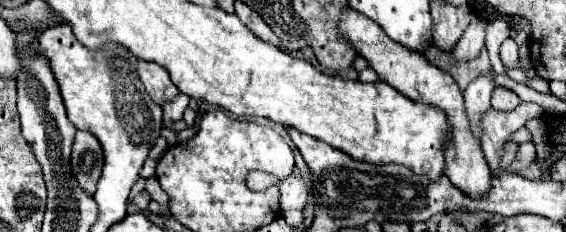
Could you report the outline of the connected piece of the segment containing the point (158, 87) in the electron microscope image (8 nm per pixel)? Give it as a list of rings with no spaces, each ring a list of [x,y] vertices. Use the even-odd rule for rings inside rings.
[[[140,61],[138,63],[138,75],[140,75],[148,95],[158,105],[164,105],[166,101],[176,99],[176,95],[180,93],[178,87],[170,81],[170,75],[164,71],[164,67],[160,67],[156,63],[146,63],[144,65],[144,61]]]

